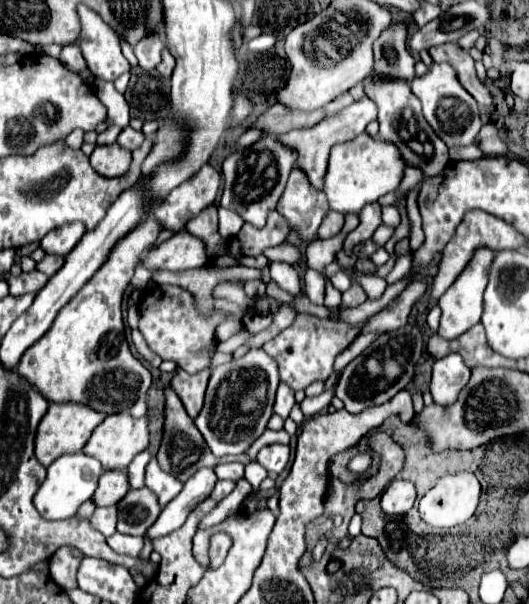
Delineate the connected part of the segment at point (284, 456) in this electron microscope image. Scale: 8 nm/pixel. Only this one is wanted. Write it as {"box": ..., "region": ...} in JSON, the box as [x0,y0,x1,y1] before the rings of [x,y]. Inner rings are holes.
{"box":[257,444,289,472],"region":[[[271,444],[259,450],[257,454],[257,462],[269,470],[269,472],[283,472],[283,468],[289,462],[289,446],[285,444]]]}

